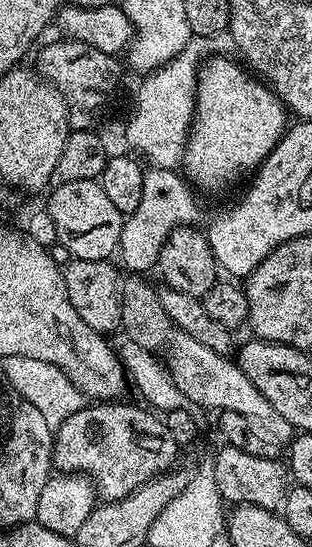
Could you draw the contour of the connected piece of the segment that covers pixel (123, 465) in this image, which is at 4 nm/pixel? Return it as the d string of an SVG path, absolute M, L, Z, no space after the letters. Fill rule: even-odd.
M102 400L72 412L72 416L54 430L53 469L63 474L85 474L94 483L97 497L108 502L128 496L159 474L167 473L177 463L174 461L180 448L176 440L172 440L172 432L168 432L165 421L153 409L142 406L129 406L126 400Z

